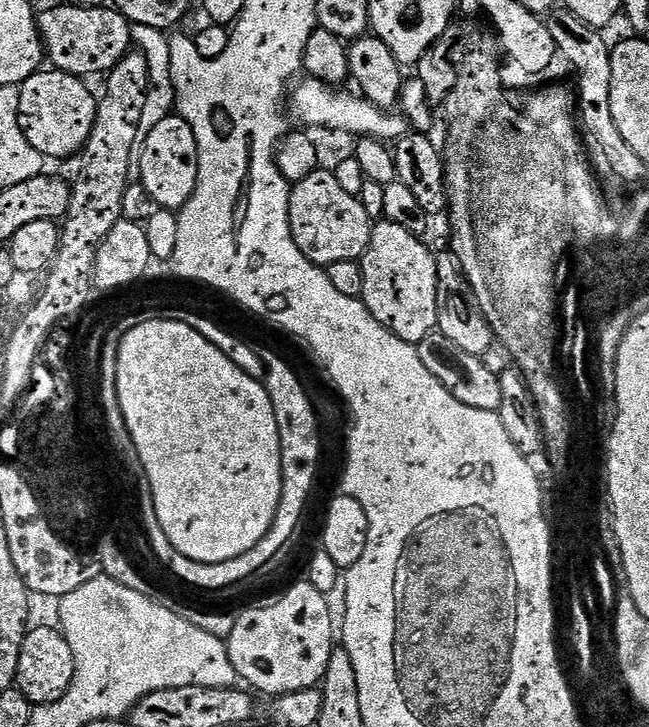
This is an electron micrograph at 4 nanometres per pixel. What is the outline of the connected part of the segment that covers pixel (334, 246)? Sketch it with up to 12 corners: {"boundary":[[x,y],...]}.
{"boundary":[[335,172],[295,181],[288,217],[317,266],[359,261],[374,220]]}

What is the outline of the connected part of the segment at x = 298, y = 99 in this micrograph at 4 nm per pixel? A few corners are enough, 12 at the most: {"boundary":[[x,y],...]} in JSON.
{"boundary":[[304,80],[294,110],[309,127],[383,142],[409,135],[403,115]]}

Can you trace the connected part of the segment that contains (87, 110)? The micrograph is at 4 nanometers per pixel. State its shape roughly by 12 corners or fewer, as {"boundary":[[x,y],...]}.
{"boundary":[[81,77],[19,85],[20,129],[41,156],[87,145],[98,100]]}

